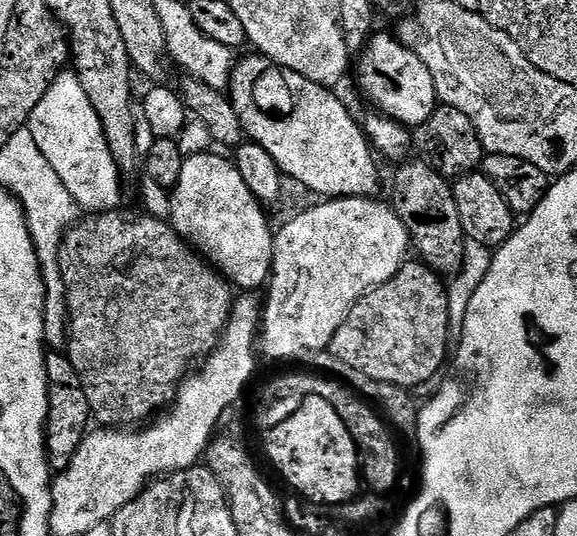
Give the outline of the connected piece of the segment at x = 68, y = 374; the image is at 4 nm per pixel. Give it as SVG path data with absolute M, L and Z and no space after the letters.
M47 351L46 373L50 387L50 417L46 420L46 457L50 460L51 469L60 473L69 469L76 450L80 450L80 442L84 442L92 424L92 417L88 406L88 394L84 394L84 382L80 382L80 374L76 374L76 366L72 366L65 351Z

